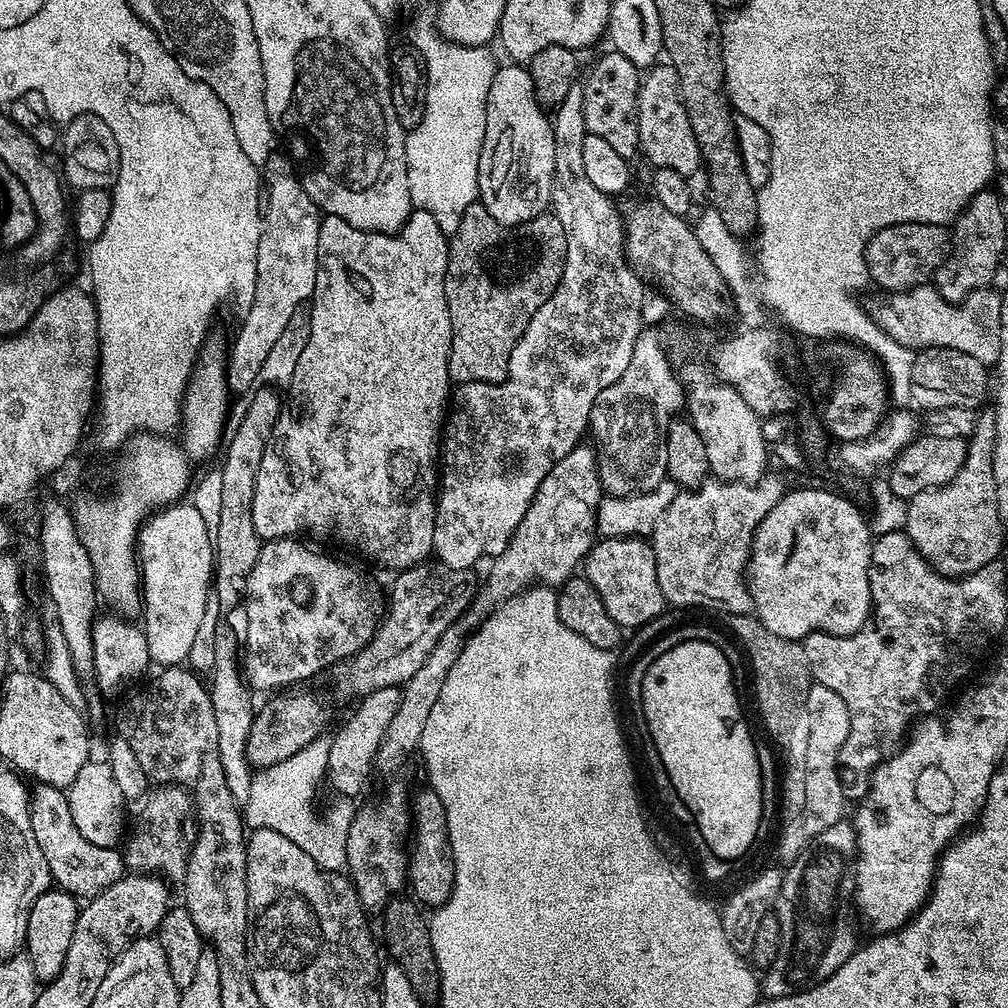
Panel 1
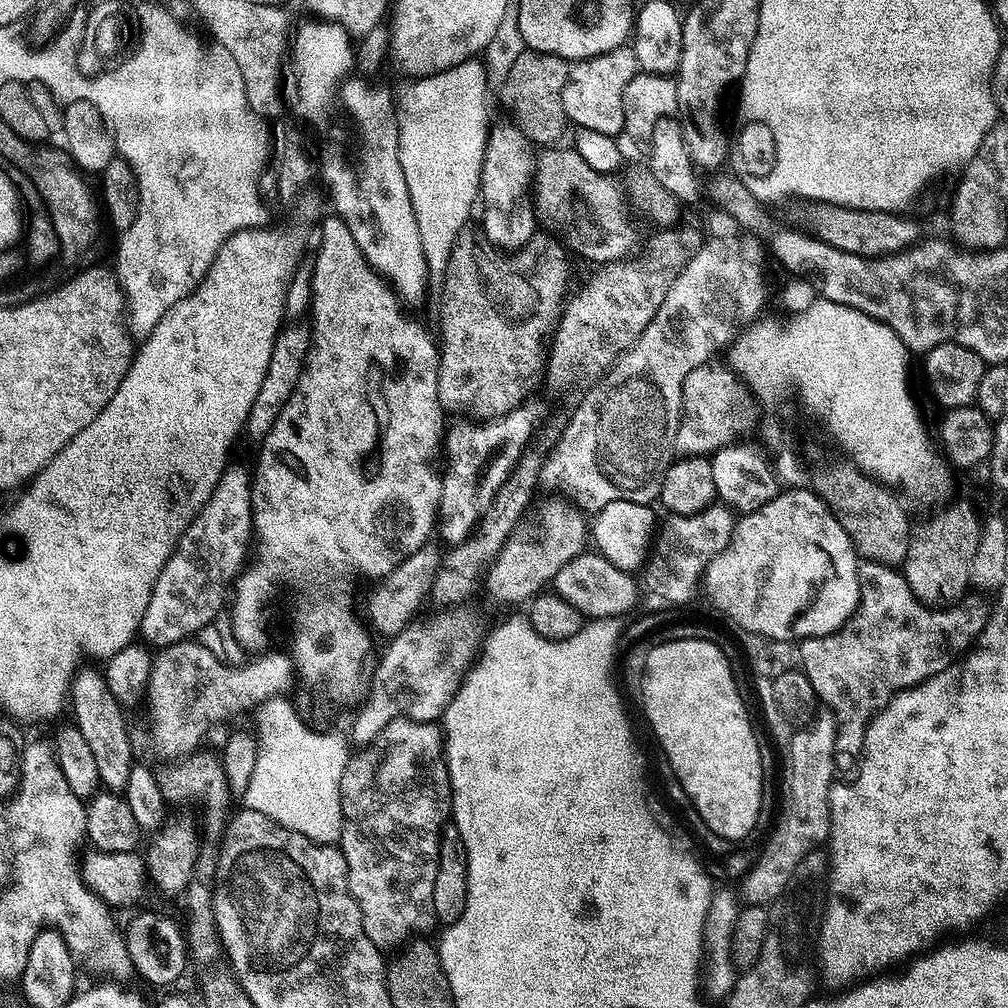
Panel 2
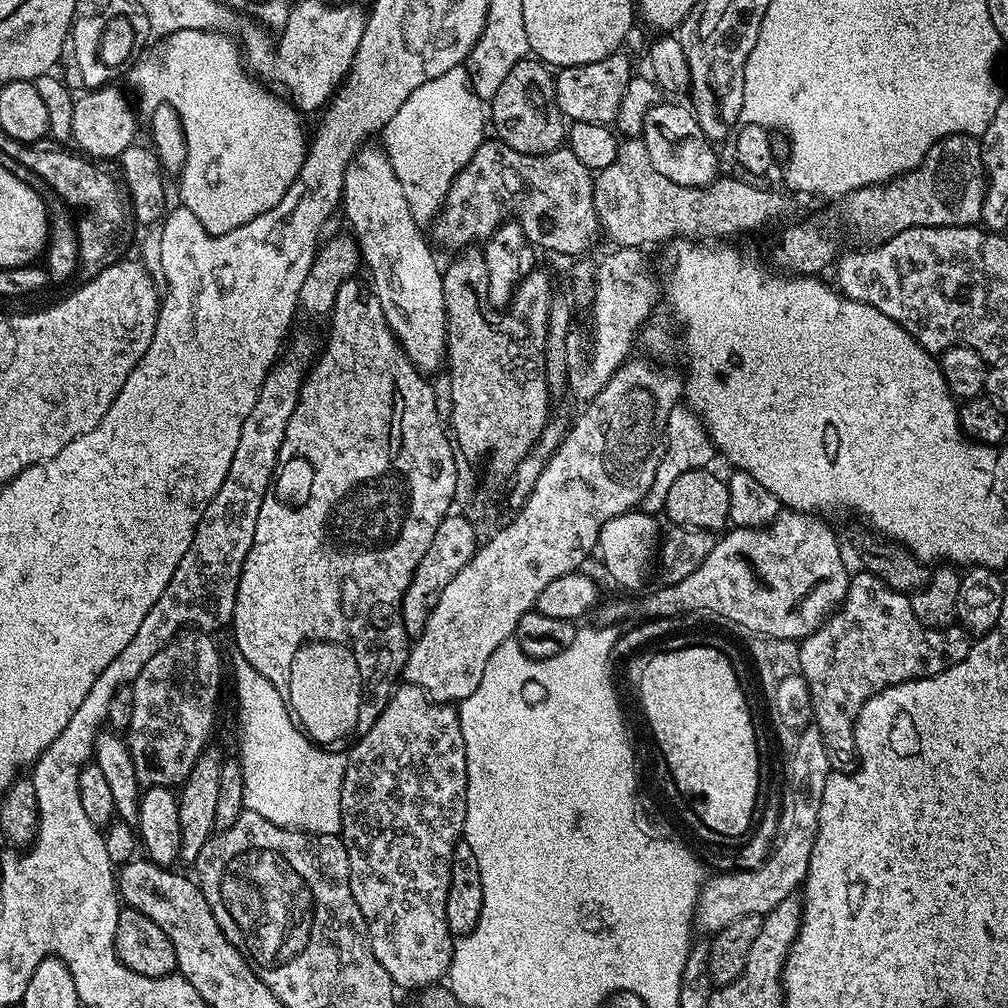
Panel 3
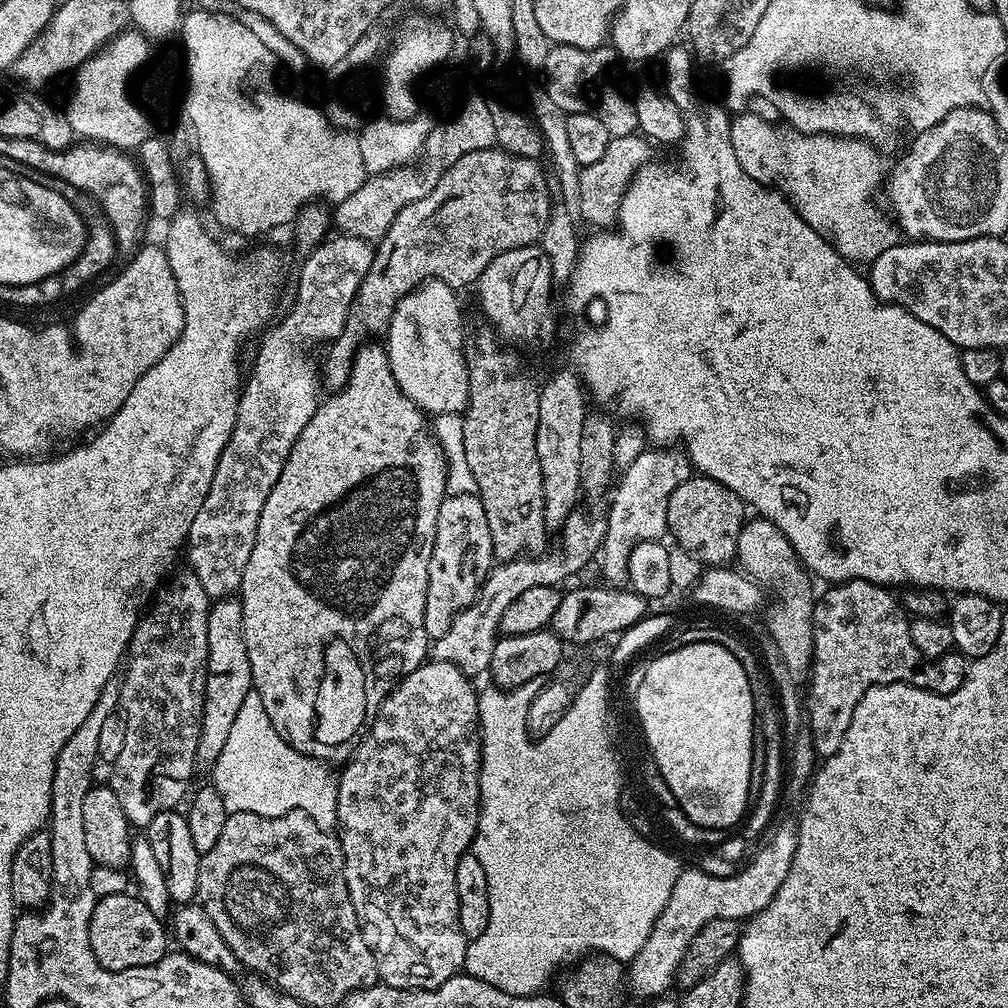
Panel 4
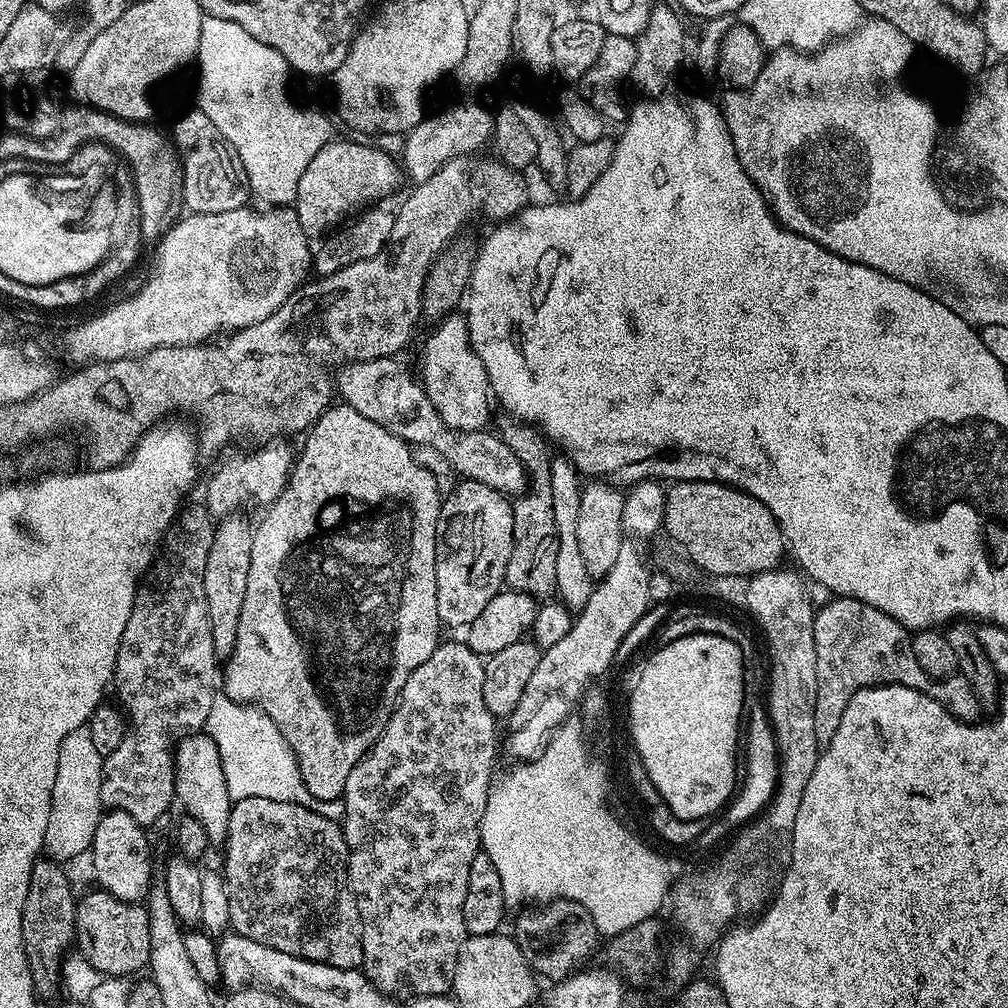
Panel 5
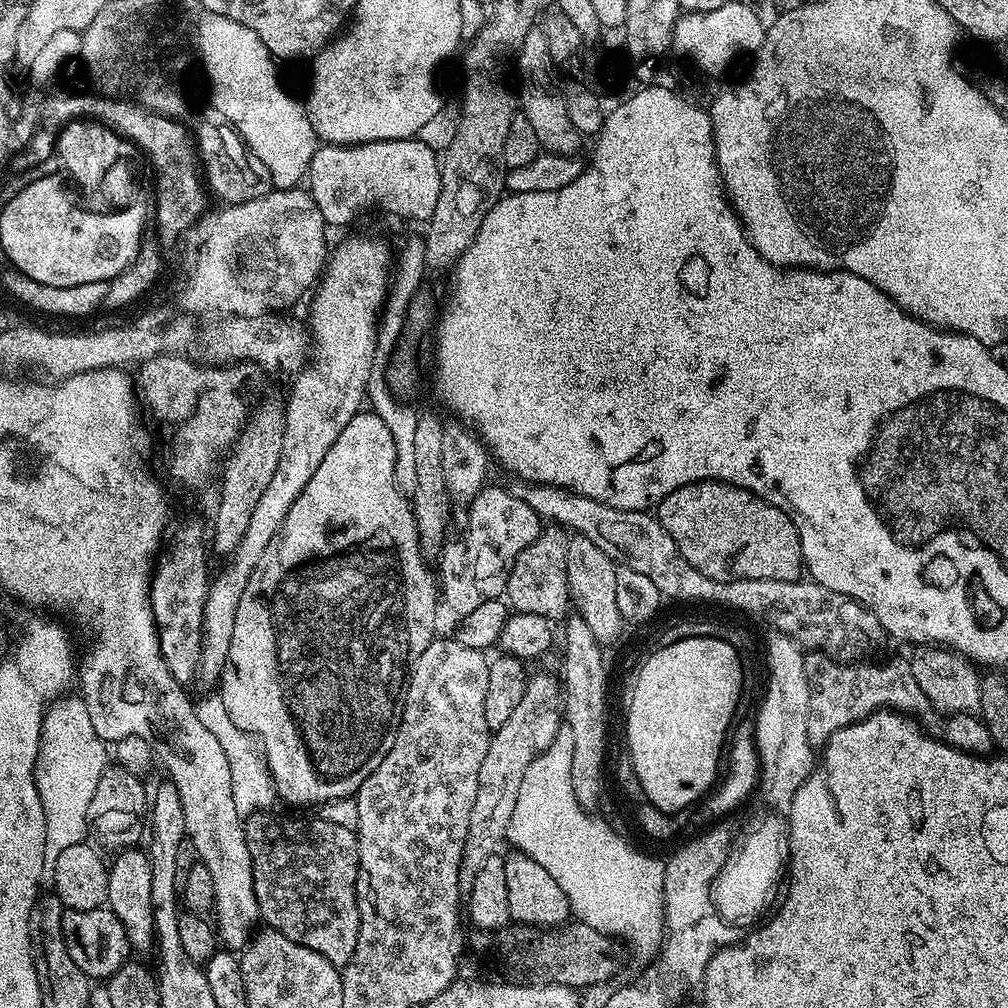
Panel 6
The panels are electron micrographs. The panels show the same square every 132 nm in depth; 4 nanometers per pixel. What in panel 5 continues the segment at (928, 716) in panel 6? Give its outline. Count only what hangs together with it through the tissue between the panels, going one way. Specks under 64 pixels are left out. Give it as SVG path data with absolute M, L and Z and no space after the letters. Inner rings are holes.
M836 596L829 604L815 609L814 618L814 658L816 659L816 701L814 702L814 738L823 746L834 738L834 730L838 730L838 722L842 722L842 710L854 698L854 694L863 688L875 688L877 684L901 684L907 688L916 688L930 698L934 698L954 718L975 724L981 719L982 705L971 688L971 682L961 674L953 674L943 678L934 678L918 662L912 649L913 637L909 629L903 628L898 621L890 618L882 610L870 606L861 600L849 596Z

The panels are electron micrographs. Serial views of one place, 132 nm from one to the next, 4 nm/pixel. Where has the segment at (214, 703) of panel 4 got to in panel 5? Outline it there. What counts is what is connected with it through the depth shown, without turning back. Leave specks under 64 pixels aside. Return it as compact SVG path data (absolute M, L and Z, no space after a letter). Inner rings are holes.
M224 518L215 525L212 533L212 545L210 546L210 554L206 558L206 574L204 575L204 585L206 586L206 610L210 614L210 634L214 637L214 654L217 661L227 661L234 650L234 642L238 642L238 618L242 618L242 602L246 598L246 574L250 574L250 546L252 545L253 525L247 524L244 520L236 520L240 518Z

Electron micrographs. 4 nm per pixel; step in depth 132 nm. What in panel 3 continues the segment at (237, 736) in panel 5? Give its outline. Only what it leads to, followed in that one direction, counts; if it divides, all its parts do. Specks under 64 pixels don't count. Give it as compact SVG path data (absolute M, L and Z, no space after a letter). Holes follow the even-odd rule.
M233 655L232 680L236 683L236 728L240 731L240 769L242 770L242 790L245 809L254 814L262 814L270 822L283 828L299 828L301 832L317 832L337 835L340 831L340 803L342 802L342 782L348 765L345 753L329 750L313 744L293 720L284 705L282 694L274 690L270 678L262 678L246 658Z

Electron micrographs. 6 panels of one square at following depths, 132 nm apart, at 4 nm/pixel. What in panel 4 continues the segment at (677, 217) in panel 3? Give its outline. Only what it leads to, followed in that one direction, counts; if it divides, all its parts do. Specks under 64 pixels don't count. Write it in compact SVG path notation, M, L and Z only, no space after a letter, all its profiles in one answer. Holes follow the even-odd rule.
M643 135L612 138L598 162L590 162L580 169L579 199L581 202L581 218L585 225L593 224L593 229L608 230L617 223L620 214L620 203L630 186L630 182L638 175L640 168L653 159L652 148Z

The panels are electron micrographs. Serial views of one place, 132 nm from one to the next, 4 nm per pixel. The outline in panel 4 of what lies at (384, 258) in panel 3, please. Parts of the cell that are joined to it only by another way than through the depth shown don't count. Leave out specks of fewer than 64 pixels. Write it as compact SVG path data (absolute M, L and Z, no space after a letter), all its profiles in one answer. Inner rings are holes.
M428 280L401 296L388 323L386 351L388 365L394 374L394 382L425 413L437 412L444 416L447 412L463 413L468 407L468 360L464 356L464 316L460 313L460 300L457 289L446 286L441 280Z

